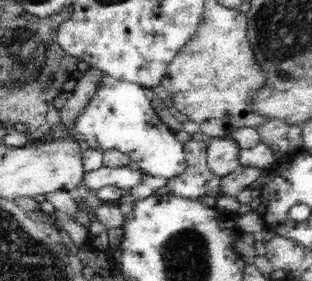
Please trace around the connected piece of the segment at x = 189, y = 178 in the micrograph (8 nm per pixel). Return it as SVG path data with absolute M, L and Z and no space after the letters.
M192 139L184 144L185 170L166 182L171 194L192 200L198 200L201 196L217 198L222 178L209 170L207 148L206 139L202 142Z

